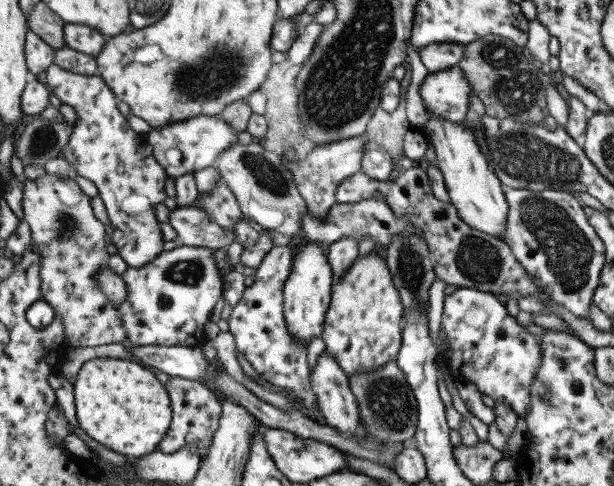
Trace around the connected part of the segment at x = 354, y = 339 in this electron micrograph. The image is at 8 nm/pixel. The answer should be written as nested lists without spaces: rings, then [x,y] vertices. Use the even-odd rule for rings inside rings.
[[[372,251],[367,256],[360,256],[354,266],[348,270],[346,276],[342,276],[333,285],[332,306],[327,312],[327,321],[323,328],[322,339],[327,351],[336,357],[349,378],[360,372],[372,372],[388,362],[392,358],[398,358],[403,345],[404,304],[400,298],[400,292],[396,290],[395,278],[388,267],[387,260],[378,252]]]

